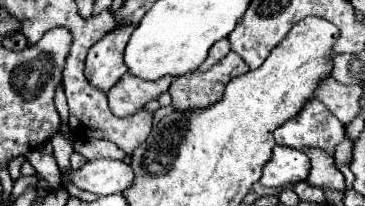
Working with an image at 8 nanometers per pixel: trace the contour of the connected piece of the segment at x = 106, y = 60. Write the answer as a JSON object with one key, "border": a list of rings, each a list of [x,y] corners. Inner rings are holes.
{"border":[[[135,27],[109,31],[101,41],[97,41],[85,59],[85,79],[99,91],[107,93],[121,75],[127,73],[123,63],[123,49]]]}

